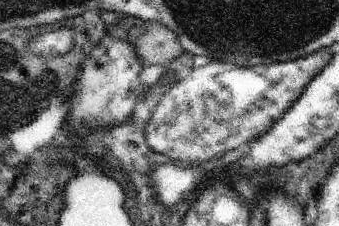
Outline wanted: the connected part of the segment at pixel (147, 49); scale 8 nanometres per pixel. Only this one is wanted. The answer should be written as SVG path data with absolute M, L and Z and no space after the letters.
M146 21L143 37L131 40L143 66L161 64L167 66L175 57L184 53L184 48L174 32L163 23Z

